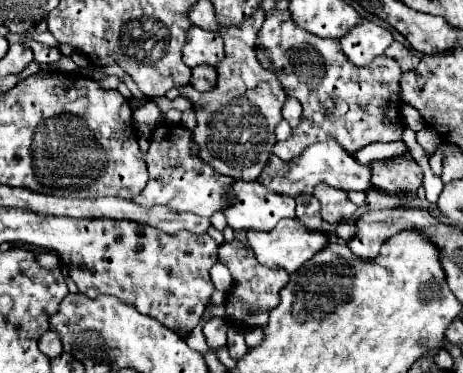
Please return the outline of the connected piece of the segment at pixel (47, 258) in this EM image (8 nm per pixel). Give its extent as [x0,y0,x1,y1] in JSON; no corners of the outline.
[37,252,61,270]

